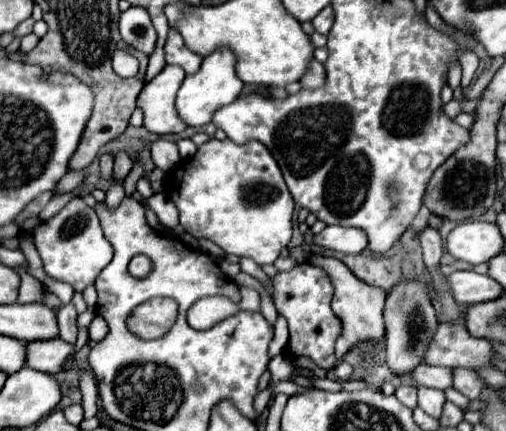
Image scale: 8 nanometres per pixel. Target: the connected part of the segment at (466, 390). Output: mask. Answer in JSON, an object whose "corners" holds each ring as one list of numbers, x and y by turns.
{"corners":[[453,369,453,387,467,399,477,399,483,385,483,379,473,369]]}

